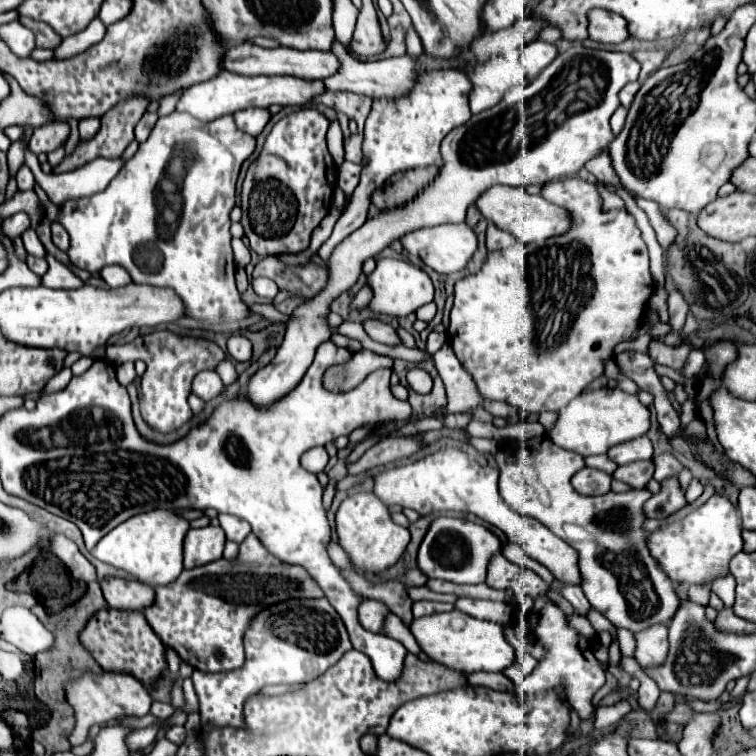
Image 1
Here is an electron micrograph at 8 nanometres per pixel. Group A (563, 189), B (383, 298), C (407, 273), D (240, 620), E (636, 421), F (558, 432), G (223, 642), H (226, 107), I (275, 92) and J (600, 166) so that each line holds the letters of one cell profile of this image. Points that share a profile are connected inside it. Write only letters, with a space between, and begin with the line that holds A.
A
B C
D G
E F
H I
J

